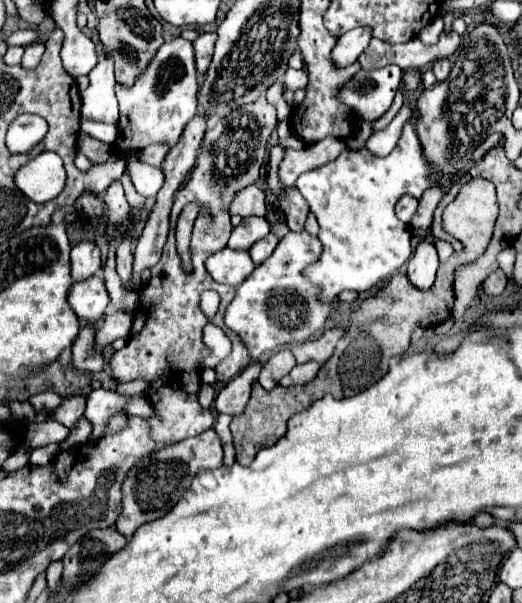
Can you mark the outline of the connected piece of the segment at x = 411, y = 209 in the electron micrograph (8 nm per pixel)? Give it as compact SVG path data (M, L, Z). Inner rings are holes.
M402 196L396 204L396 216L404 222L404 224L410 224L412 216L416 212L416 198L412 196Z

